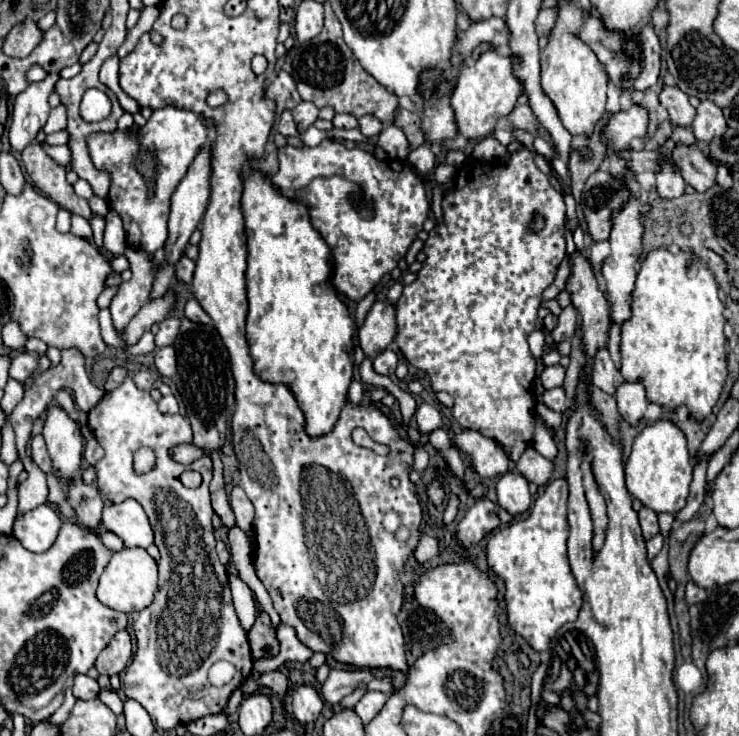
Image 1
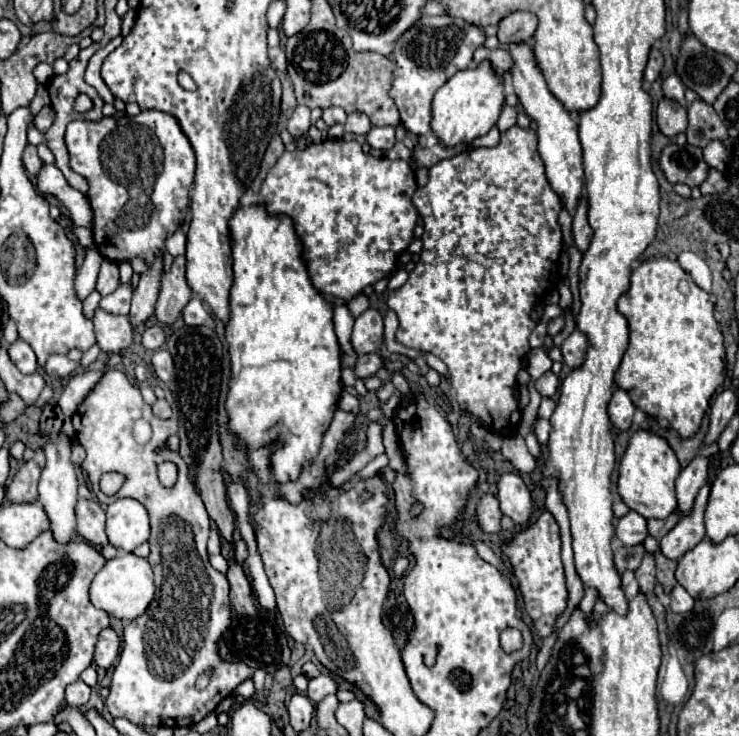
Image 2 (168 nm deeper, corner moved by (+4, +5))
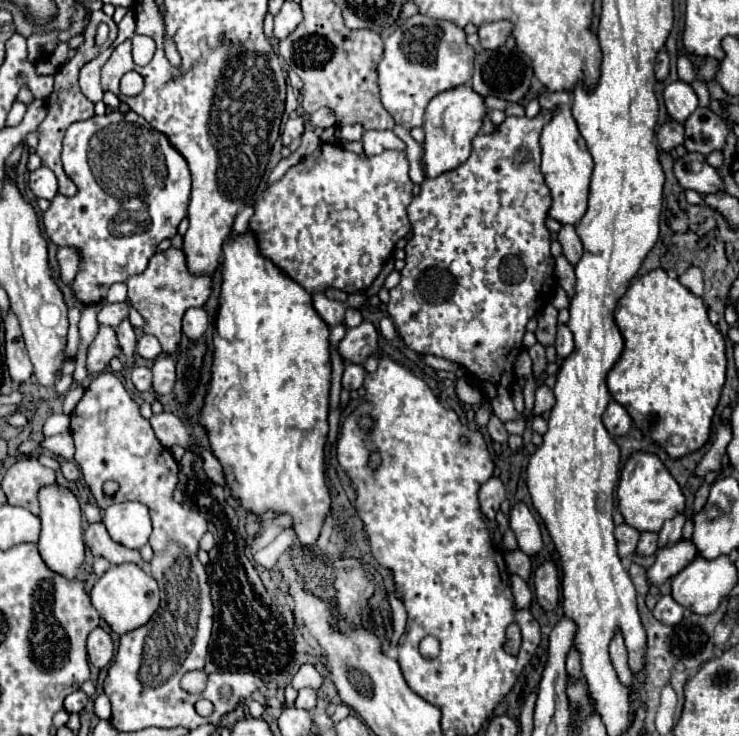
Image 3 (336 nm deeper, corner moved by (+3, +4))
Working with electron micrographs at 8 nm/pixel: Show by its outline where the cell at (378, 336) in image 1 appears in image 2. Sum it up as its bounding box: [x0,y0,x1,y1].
[351,309,383,355]

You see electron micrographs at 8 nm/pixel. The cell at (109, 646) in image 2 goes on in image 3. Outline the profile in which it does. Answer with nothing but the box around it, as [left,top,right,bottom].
[88,628,114,668]

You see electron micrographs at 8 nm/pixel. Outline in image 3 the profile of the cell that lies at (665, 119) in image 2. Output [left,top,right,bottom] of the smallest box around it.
[656,120,684,152]

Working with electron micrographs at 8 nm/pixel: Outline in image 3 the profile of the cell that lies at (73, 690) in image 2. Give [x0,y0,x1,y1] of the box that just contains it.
[64,690,88,712]

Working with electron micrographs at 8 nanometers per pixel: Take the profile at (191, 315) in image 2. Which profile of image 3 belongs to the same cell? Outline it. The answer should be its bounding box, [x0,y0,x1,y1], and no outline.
[182,308,208,340]

